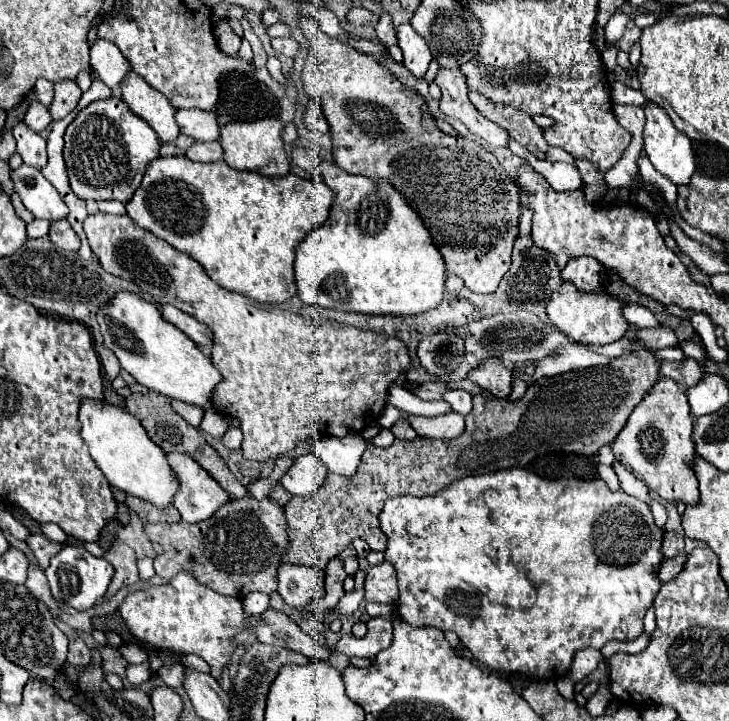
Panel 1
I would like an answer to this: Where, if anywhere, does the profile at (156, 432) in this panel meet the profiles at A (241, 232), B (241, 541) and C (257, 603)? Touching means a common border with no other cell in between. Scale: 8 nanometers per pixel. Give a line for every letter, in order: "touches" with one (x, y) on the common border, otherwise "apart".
A: apart
B: touches (240, 498)
C: apart

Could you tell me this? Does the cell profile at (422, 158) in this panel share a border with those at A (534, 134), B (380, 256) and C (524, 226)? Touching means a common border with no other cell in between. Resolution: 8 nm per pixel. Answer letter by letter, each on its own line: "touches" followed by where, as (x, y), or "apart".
A: apart
B: touches (406, 204)
C: touches (518, 222)

